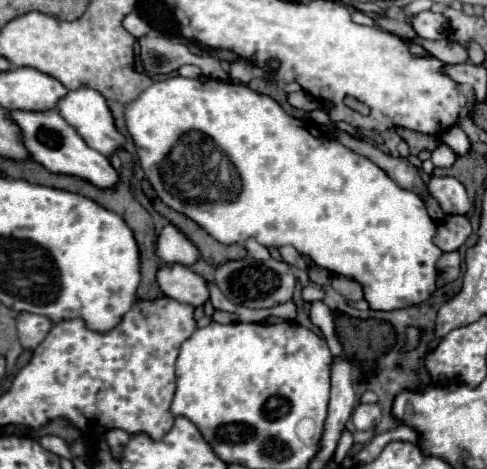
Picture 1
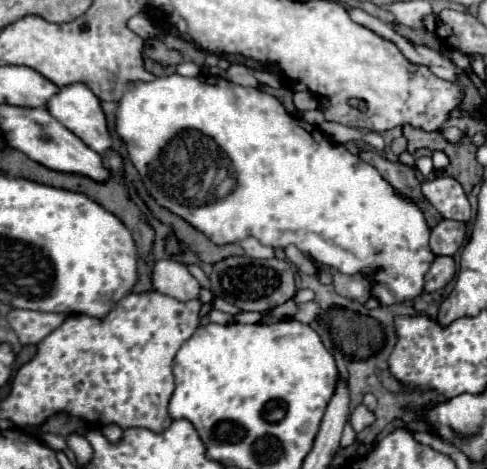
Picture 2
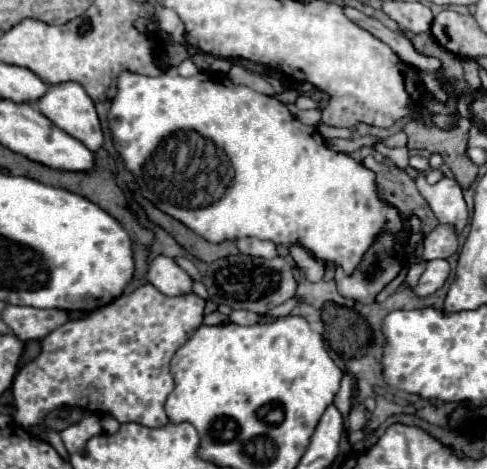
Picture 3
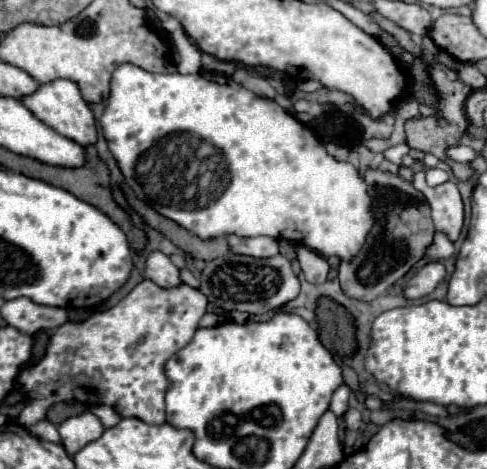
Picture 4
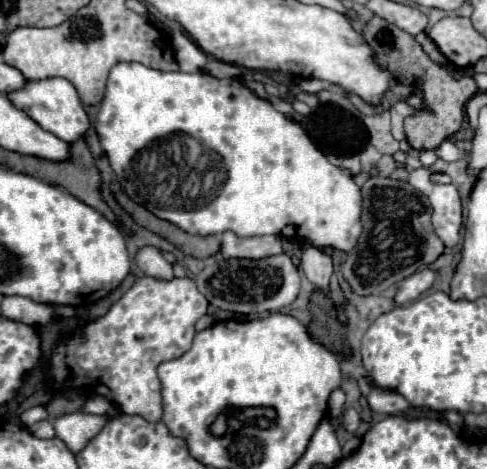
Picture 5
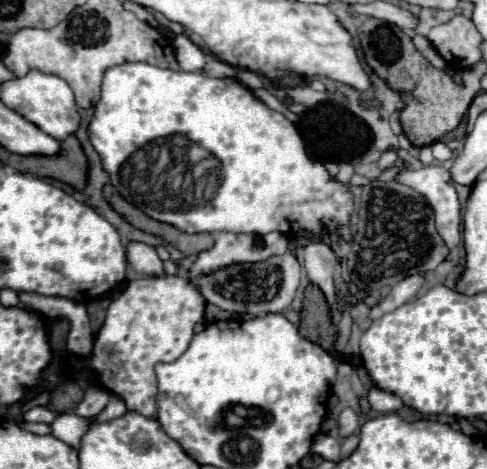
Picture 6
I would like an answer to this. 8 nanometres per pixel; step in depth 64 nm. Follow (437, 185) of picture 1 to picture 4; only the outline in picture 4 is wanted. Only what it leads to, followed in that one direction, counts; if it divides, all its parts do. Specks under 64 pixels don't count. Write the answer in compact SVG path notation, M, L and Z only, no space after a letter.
M424 172L414 174L412 186L426 196L432 208L432 220L434 220L436 232L442 232L448 236L450 242L456 242L464 224L464 204L462 204L458 186L454 182L446 182L436 188L430 188L426 184Z

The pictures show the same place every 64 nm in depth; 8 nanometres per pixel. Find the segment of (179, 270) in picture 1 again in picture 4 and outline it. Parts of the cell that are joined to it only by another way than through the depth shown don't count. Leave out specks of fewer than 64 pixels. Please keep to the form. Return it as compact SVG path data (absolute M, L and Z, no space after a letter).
M158 250L150 252L146 258L146 270L144 276L150 278L152 282L156 282L162 288L172 288L176 284L180 284L180 276L178 276L178 268L170 262L170 258Z

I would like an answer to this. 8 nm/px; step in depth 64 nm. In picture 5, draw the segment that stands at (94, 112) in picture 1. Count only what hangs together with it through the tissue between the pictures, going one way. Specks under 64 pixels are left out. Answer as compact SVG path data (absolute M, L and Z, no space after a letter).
M48 78L48 80L26 80L26 84L22 88L18 88L16 92L8 92L8 100L24 110L34 122L38 122L44 130L52 132L54 136L58 136L64 142L74 142L78 138L84 136L84 132L88 130L90 122L88 116L80 104L80 98L76 94L76 88L64 80L64 78Z

